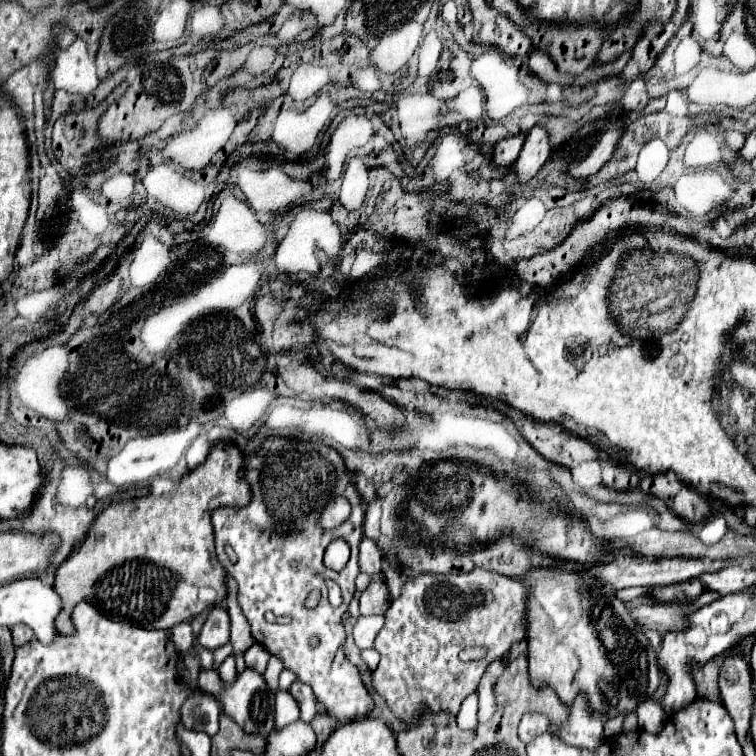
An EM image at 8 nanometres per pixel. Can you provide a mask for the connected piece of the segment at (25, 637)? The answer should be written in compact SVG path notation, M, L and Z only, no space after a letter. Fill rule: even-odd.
M16 625L16 627L12 627L12 637L14 637L14 645L20 647L32 639L32 633L30 633L30 629L26 629L26 625Z

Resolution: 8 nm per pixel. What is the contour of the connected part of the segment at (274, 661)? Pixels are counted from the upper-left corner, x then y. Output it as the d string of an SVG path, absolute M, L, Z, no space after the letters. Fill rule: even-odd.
M270 657L268 661L268 667L266 667L266 673L264 673L264 679L268 683L268 687L272 691L278 691L278 677L280 677L280 671L284 669L282 661L278 661L278 657Z

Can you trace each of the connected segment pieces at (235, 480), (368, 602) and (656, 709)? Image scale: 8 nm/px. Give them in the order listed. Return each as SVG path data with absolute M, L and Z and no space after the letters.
M218 443L204 465L182 477L180 489L174 495L148 495L104 508L92 523L84 543L74 549L56 571L54 589L62 599L62 611L56 619L58 631L62 635L74 633L70 613L80 601L98 605L98 609L114 621L126 621L146 629L170 629L220 603L226 597L226 571L214 551L214 529L210 517L218 507L244 507L250 503L252 493L242 463L244 453L234 443Z
M381 570L375 574L368 585L368 589L360 595L360 614L362 616L378 615L384 613L390 605L386 577Z
M652 699L640 703L640 707L636 709L636 715L638 715L640 729L644 729L648 733L660 733L662 731L662 721L666 721L664 709Z

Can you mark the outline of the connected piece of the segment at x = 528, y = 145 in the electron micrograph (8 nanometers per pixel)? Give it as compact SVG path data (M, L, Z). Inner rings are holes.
M534 127L524 141L518 161L512 167L512 171L518 177L518 183L520 185L528 183L542 169L542 165L546 163L550 153L552 153L552 149L550 149L548 133L544 131L544 127Z

